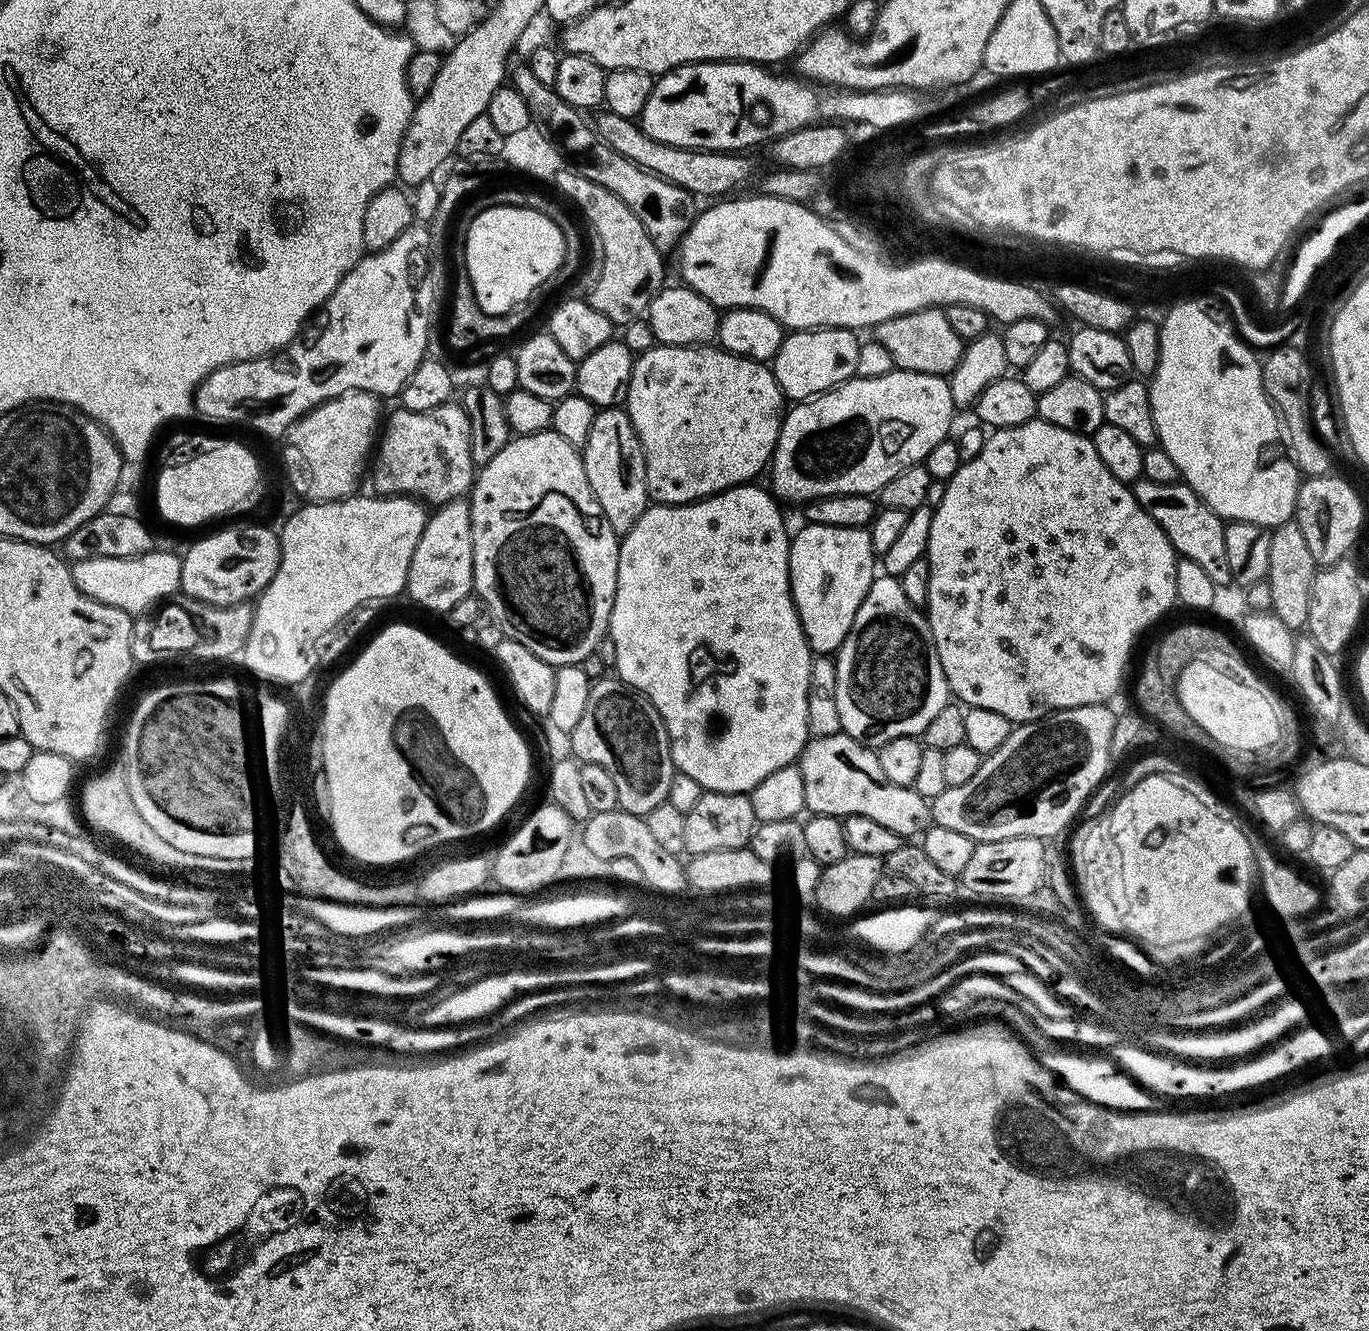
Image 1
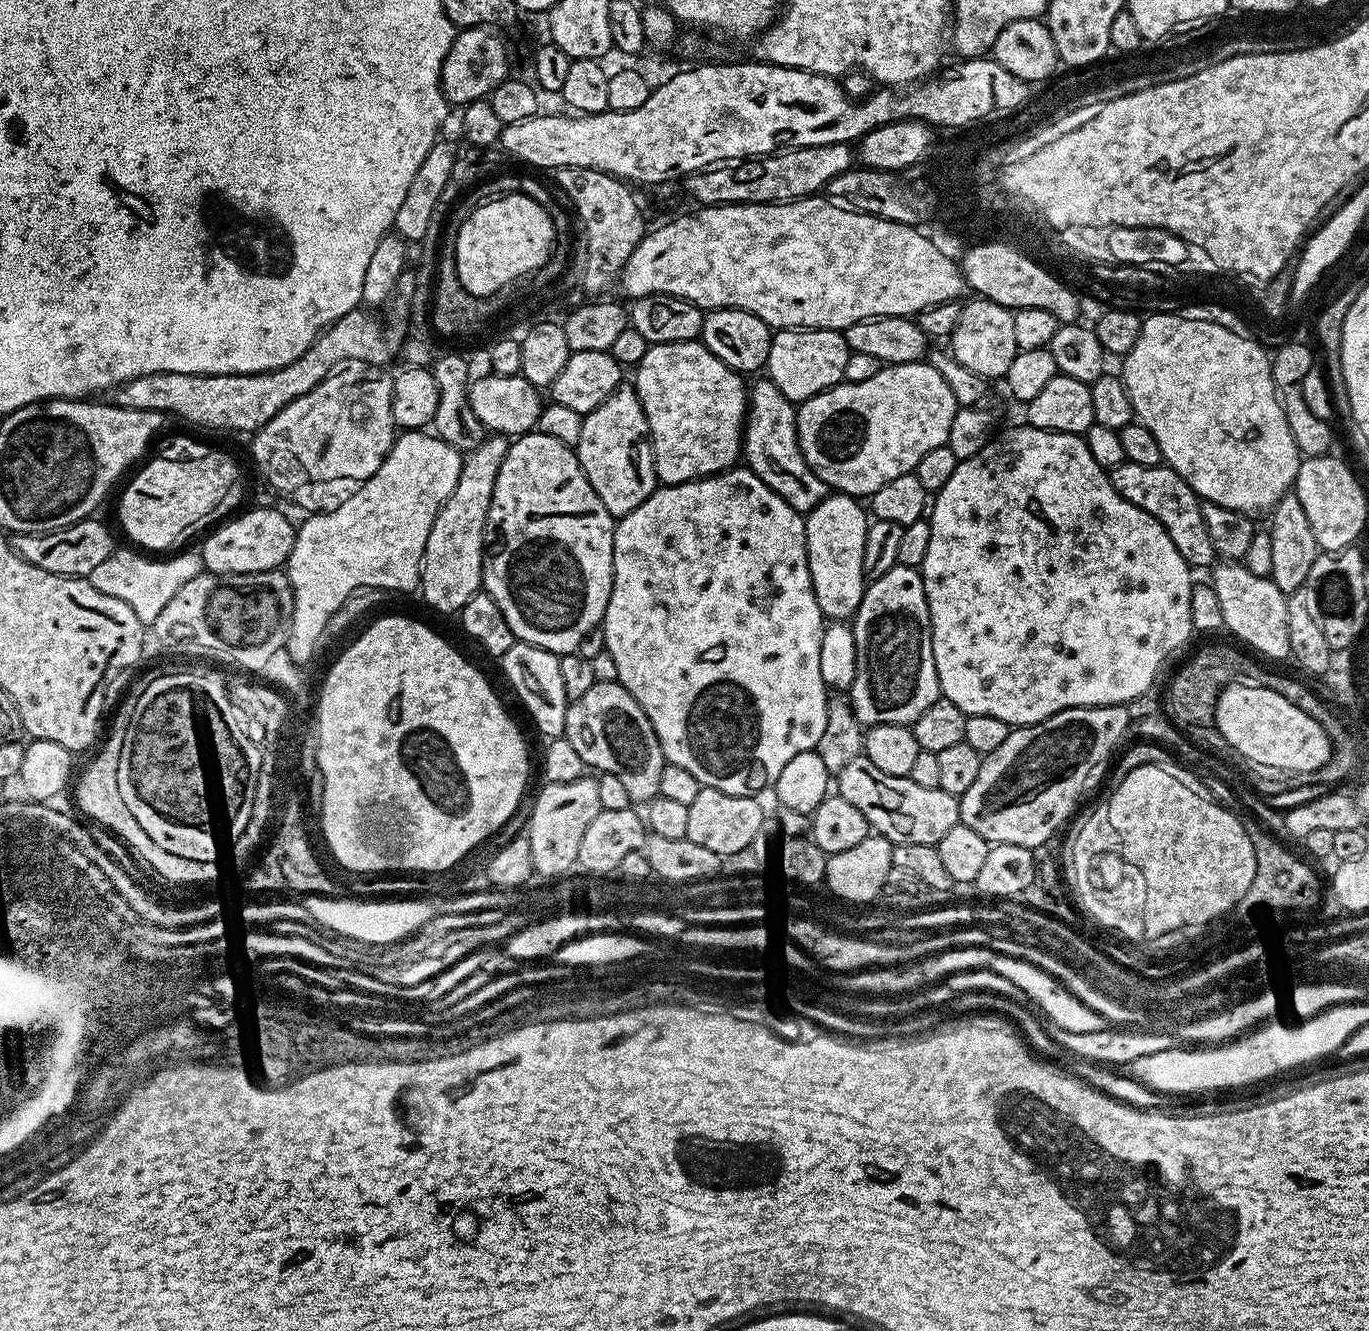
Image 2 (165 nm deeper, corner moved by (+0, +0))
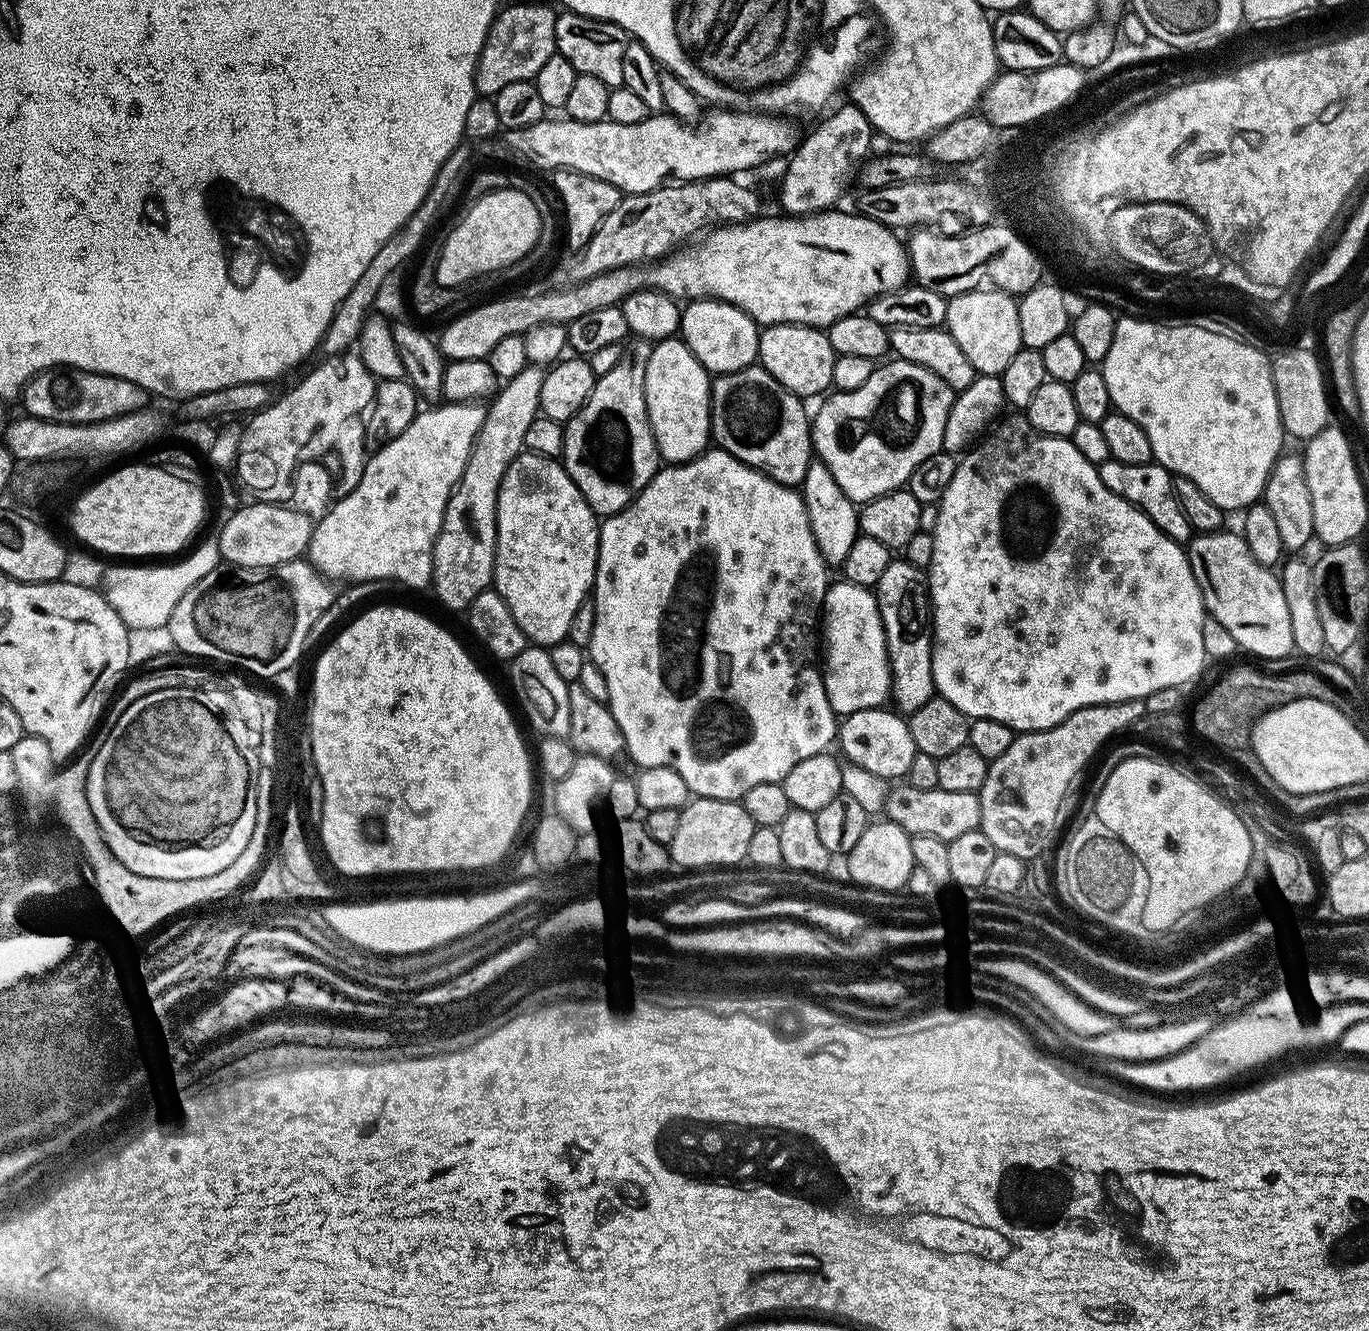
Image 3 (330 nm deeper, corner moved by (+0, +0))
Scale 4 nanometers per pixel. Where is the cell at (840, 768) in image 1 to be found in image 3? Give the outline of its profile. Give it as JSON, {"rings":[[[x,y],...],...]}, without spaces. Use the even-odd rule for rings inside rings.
{"rings":[[[907,782],[896,787],[889,791],[883,811],[887,819],[902,826],[902,830],[906,830],[911,837],[930,834],[934,838],[949,841],[958,838],[958,834],[975,832],[980,827],[980,797],[975,792],[954,794],[941,788],[918,790]]]}

